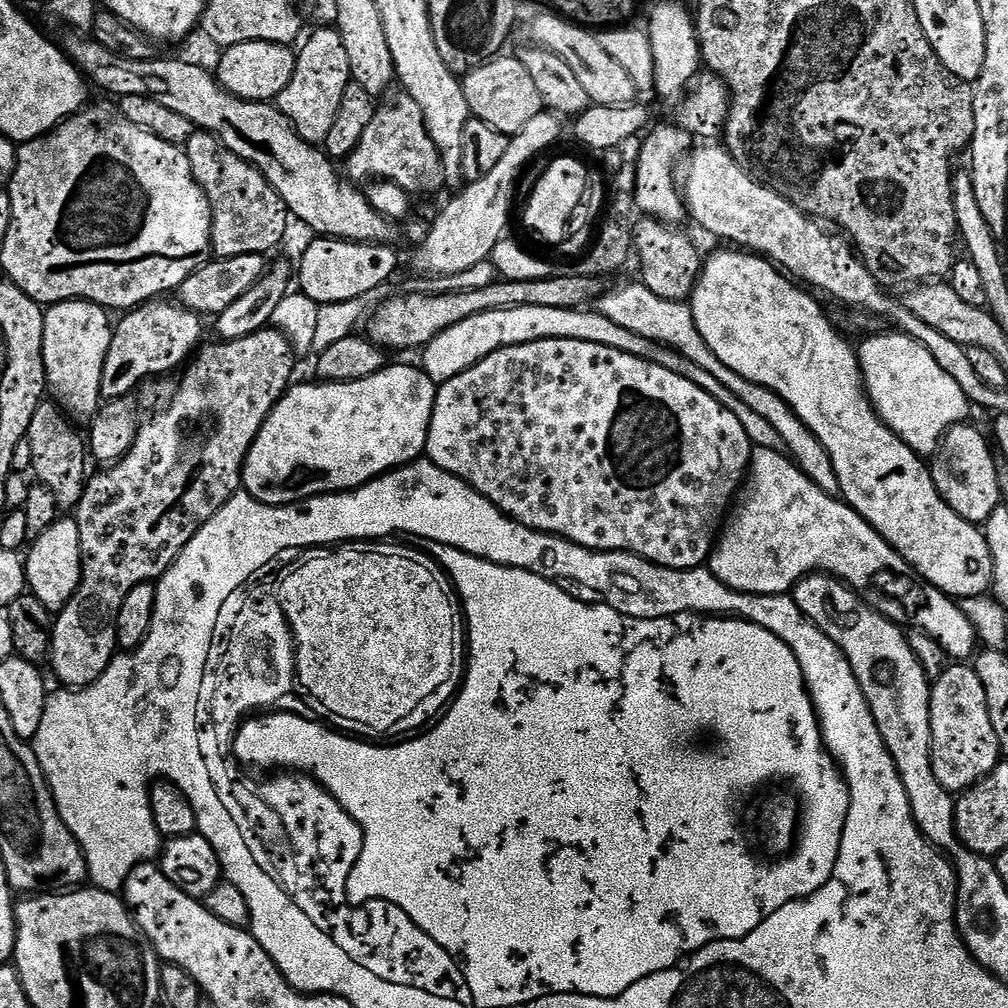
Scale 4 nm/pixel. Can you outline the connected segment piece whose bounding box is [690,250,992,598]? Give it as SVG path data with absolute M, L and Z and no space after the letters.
M728 250L732 252L720 252L717 256L712 256L703 261L700 269L700 281L696 283L696 288L692 292L690 305L693 312L694 322L697 324L697 330L706 342L706 346L713 351L718 360L724 366L728 366L742 378L748 379L758 386L766 387L774 394L780 395L782 399L789 404L794 414L815 434L818 442L826 450L826 454L831 458L834 466L834 474L838 476L840 483L840 496L844 503L849 504L860 517L869 524L872 529L882 537L884 541L893 548L899 556L912 567L920 579L925 580L927 584L933 584L939 592L944 592L953 598L967 598L970 596L983 597L992 586L992 555L988 549L988 539L984 537L983 531L977 525L966 522L938 494L934 486L931 467L915 452L905 440L896 432L891 432L888 425L880 419L872 406L871 400L866 395L864 387L864 373L860 371L860 357L855 347L848 345L849 337L843 331L832 325L830 317L824 313L824 308L811 296L811 291L805 290L799 283L793 282L777 265L769 262L765 257L759 254L749 254L744 250Z

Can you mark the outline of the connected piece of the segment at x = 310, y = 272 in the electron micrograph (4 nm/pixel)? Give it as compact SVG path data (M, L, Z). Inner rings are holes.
M312 238L298 264L299 291L318 305L349 302L370 290L387 285L400 260L388 244L359 244L357 240Z

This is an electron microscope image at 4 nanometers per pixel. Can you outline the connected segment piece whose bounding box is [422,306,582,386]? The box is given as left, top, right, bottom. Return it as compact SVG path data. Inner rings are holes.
M518 306L474 314L474 318L466 318L466 322L458 322L442 330L442 334L438 334L430 343L424 345L422 367L425 374L439 386L450 378L470 370L470 366L482 362L482 358L506 346L518 346L546 338L581 339L580 315L579 311L571 308L551 308L550 306Z

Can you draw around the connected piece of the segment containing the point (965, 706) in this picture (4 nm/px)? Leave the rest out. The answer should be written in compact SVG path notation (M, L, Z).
M964 662L953 663L931 685L930 730L932 731L932 765L934 778L946 791L965 792L995 770L1002 759L998 734L990 722L986 706L986 690L978 679L975 667Z

